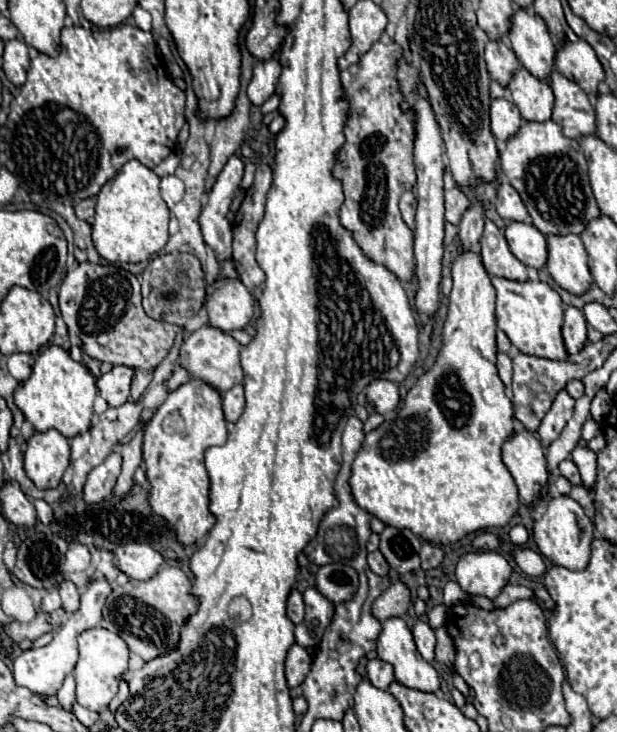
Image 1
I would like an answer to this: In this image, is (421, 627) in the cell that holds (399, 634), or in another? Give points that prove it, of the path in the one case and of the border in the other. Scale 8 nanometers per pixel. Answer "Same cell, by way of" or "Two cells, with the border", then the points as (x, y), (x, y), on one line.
Two cells, with the border (411, 624), (410, 629), (415, 641), (415, 646), (417, 647), (419, 654), (427, 662), (433, 663)

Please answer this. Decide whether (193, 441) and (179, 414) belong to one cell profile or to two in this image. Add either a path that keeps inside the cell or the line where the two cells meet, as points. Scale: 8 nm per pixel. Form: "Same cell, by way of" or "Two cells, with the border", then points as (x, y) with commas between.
Same cell, by way of (185, 430)

